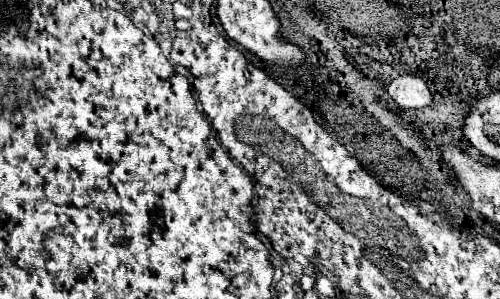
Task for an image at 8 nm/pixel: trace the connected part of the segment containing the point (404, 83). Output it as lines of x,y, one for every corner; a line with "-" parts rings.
400,76
388,86
392,100
400,108
426,108
432,104
432,94
424,80
416,76

